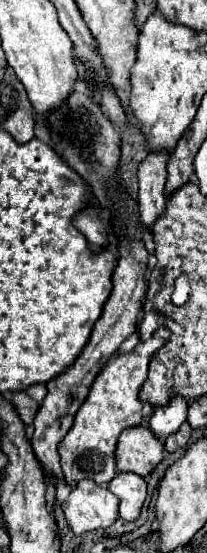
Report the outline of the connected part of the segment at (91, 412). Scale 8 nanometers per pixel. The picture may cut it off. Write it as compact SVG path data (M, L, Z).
M165 326L157 328L151 338L137 342L131 352L117 352L111 362L97 374L85 404L75 414L71 430L59 442L61 470L67 484L75 486L83 478L89 478L95 484L105 484L117 476L115 448L119 434L125 428L139 424L143 418L143 402L139 400L139 388L147 380L147 368L153 354L169 340L169 332L171 330L165 330Z

